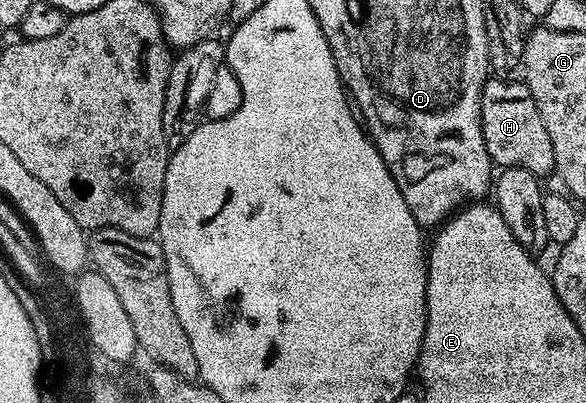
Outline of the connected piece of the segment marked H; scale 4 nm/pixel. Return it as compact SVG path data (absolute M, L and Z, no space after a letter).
M506 76L487 77L482 89L480 124L484 132L484 148L488 148L488 156L495 167L515 166L539 176L549 175L554 170L554 153L552 140L548 140L548 128L544 128L540 120L540 112L532 100L532 92L527 88L525 81L509 82L508 79Z

